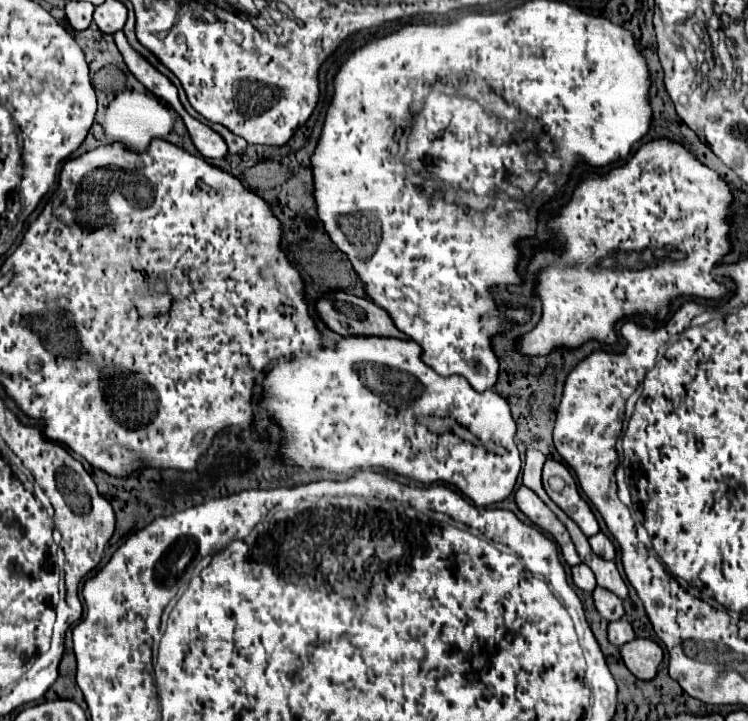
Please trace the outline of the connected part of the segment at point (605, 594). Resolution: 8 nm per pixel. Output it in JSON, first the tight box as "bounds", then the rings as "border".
{"bounds":[592,588,624,622],"border":[[[594,588],[592,592],[592,598],[594,598],[594,606],[598,610],[598,614],[612,622],[612,620],[620,620],[624,616],[624,606],[622,606],[622,600],[616,596],[616,594],[610,594],[610,590],[606,588]]]}

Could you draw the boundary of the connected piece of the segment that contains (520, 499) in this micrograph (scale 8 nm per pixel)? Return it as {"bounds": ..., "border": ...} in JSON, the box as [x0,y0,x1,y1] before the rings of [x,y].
{"bounds":[514,486,580,566],"border":[[[520,486],[518,492],[514,494],[514,502],[520,508],[520,512],[538,528],[546,530],[548,534],[554,536],[554,540],[558,542],[558,546],[562,548],[562,556],[570,566],[580,564],[580,558],[574,550],[574,544],[570,542],[570,536],[566,534],[566,528],[562,526],[562,522],[552,514],[552,510],[526,486]]]}

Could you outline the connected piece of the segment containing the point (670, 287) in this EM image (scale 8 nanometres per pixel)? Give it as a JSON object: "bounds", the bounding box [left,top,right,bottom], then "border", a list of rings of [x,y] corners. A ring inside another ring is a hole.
{"bounds":[518,140,732,354],"border":[[[652,140],[644,144],[624,166],[604,176],[586,176],[568,206],[548,224],[554,238],[564,244],[562,254],[538,252],[530,270],[540,270],[536,294],[542,298],[542,320],[518,340],[522,354],[550,354],[558,346],[576,348],[588,340],[614,344],[616,320],[626,314],[650,314],[664,320],[670,300],[678,296],[700,296],[708,300],[722,298],[728,288],[718,282],[712,268],[730,252],[728,216],[732,194],[726,182],[710,168],[702,166],[692,152],[670,140]]]}

